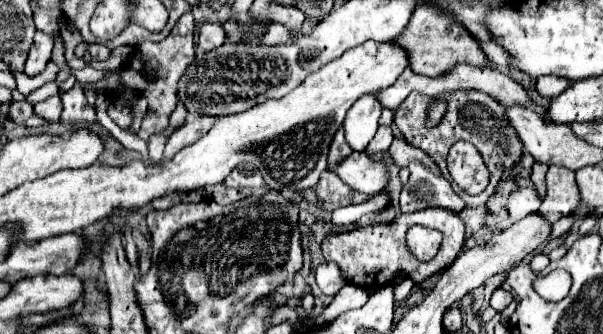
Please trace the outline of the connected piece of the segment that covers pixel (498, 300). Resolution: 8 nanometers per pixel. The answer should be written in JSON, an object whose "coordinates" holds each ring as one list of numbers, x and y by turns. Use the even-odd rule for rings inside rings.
{"coordinates":[[496,288,494,290,494,294,492,294,492,308,496,312,502,312,510,302,512,302,512,294,510,292,506,292,504,288]]}

